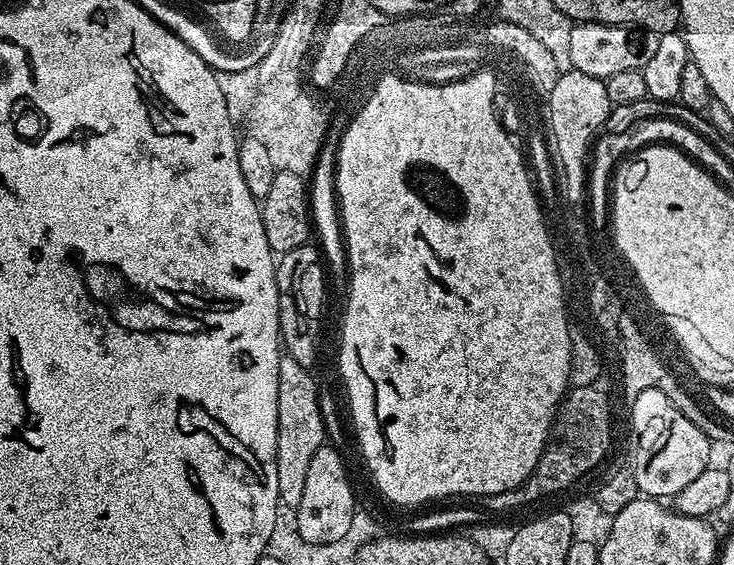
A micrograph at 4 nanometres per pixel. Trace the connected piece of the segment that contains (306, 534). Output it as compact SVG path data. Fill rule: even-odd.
M325 442L314 454L307 470L306 486L303 487L302 500L295 508L298 534L306 543L334 543L339 544L350 530L354 518L358 515L356 496L352 493L352 480L348 477L348 468L340 457L336 448L331 448L331 443Z

